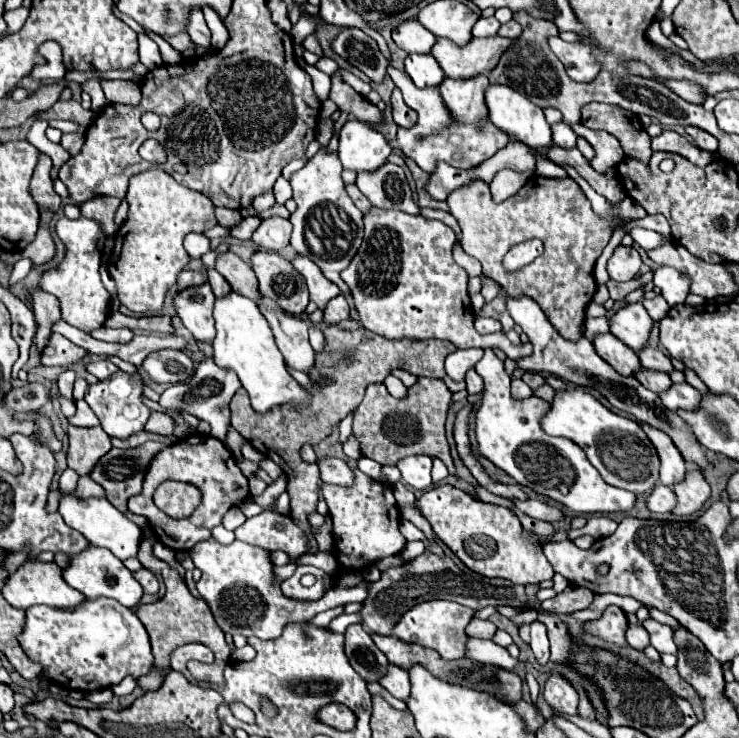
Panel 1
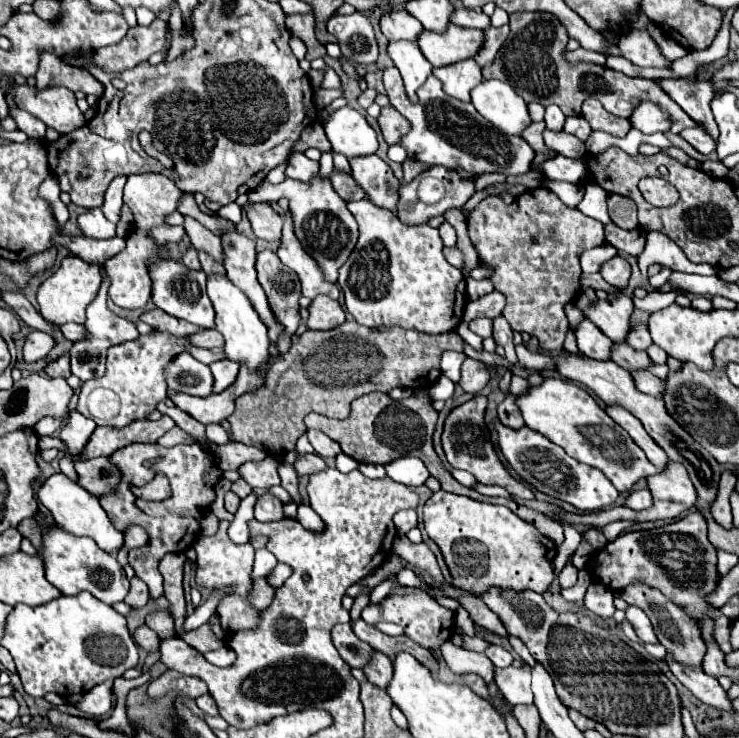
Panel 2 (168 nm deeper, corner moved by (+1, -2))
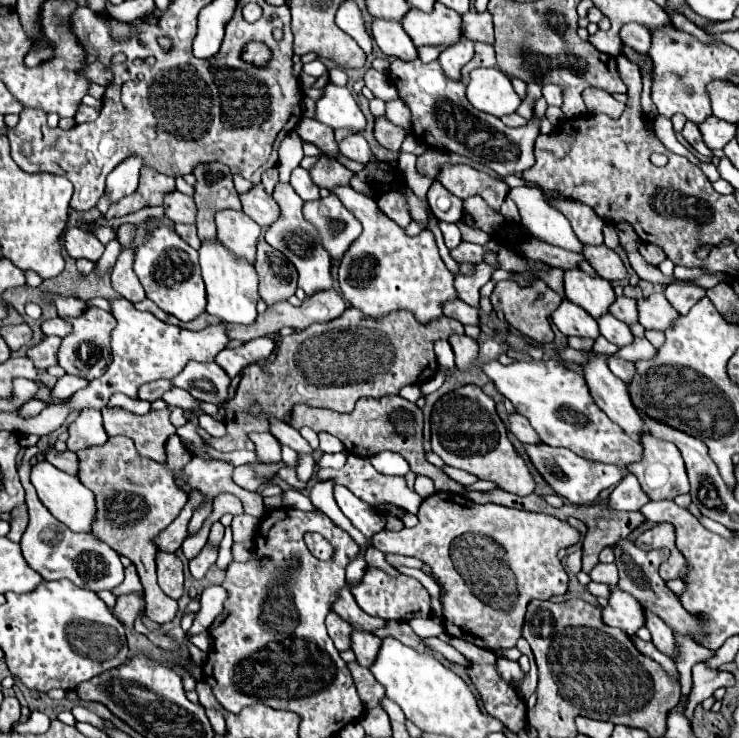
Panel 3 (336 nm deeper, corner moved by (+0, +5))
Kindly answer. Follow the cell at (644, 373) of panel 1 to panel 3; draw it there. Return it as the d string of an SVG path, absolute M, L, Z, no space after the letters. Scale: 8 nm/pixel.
M603 314L601 318L597 318L599 324L599 332L613 344L617 346L627 346L633 342L633 334L629 330L629 326L617 318L613 318L613 314Z

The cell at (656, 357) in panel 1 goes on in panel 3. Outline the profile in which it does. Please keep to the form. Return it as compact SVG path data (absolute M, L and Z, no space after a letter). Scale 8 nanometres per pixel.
M627 296L615 298L613 306L609 306L609 312L615 318L619 318L621 322L627 322L627 324L637 322L637 306L635 306L635 300L633 298L627 298Z

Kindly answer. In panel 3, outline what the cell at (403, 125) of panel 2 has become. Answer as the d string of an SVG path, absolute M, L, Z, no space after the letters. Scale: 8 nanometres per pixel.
M377 118L375 120L373 134L375 134L375 140L383 148L393 150L393 152L399 152L401 150L401 144L405 140L405 132L403 130L397 130L397 126L393 126L387 118Z

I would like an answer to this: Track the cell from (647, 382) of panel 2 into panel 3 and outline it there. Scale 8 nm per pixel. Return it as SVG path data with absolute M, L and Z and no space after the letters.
M611 354L611 356L607 358L607 364L609 364L611 372L613 372L615 376L619 376L623 382L629 382L629 378L633 378L633 362L627 362L627 360Z

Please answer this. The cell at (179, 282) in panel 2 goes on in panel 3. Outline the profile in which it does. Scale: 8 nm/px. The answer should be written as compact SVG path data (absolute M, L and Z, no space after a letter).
M165 224L155 226L145 242L135 248L133 272L137 274L145 294L153 300L163 312L189 322L205 312L205 284L201 278L201 270L197 266L197 250L193 250L175 230Z

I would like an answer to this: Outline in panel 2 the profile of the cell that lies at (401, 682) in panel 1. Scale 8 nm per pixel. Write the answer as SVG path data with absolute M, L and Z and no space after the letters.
M376 651L372 655L372 661L364 667L364 675L372 685L386 689L388 683L392 681L392 661L384 653Z

